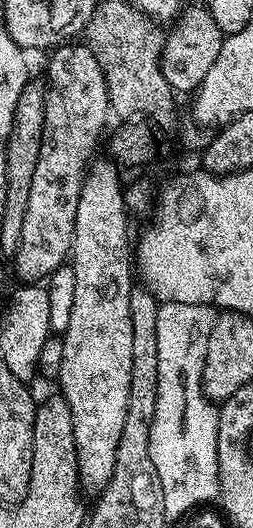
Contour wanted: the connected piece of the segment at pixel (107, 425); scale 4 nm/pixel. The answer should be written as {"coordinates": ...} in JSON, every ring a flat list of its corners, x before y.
{"coordinates":[[92,161,88,165,81,184,81,196,77,200,75,240,71,243,70,261,76,272,73,310,68,330,61,334,61,372,58,389,69,404,73,416,73,444,77,452,79,484,84,491,101,492,113,476,113,464,117,462,117,440,125,426,125,412,129,404,129,384,133,368,133,322,129,320,129,300,133,289,133,250,127,246,127,200,124,183,119,183,120,167,112,161]]}

